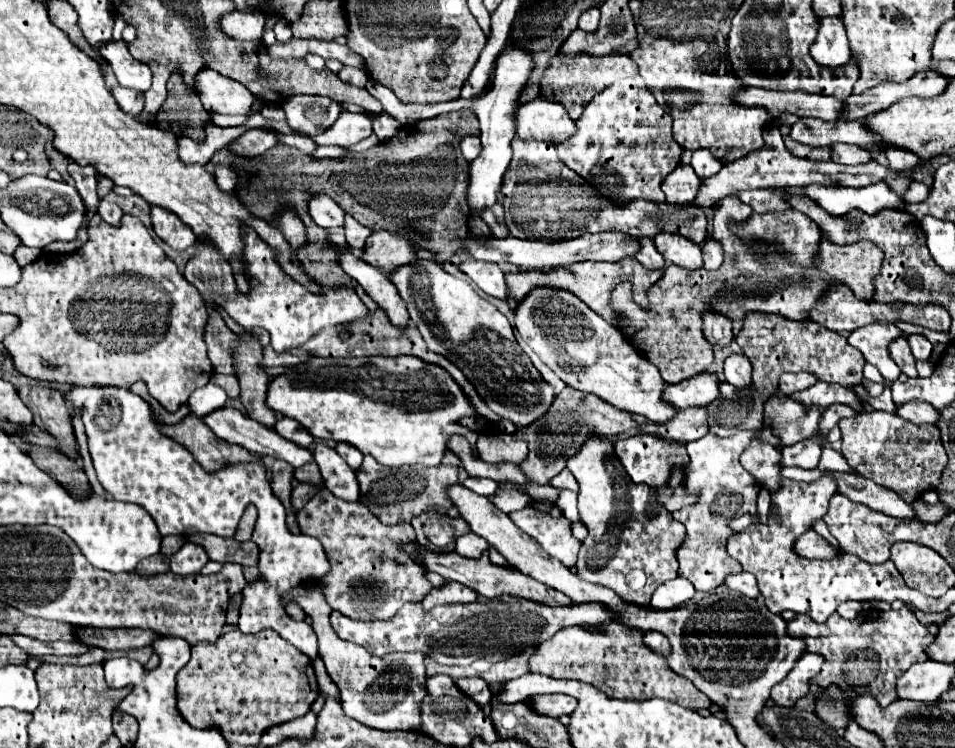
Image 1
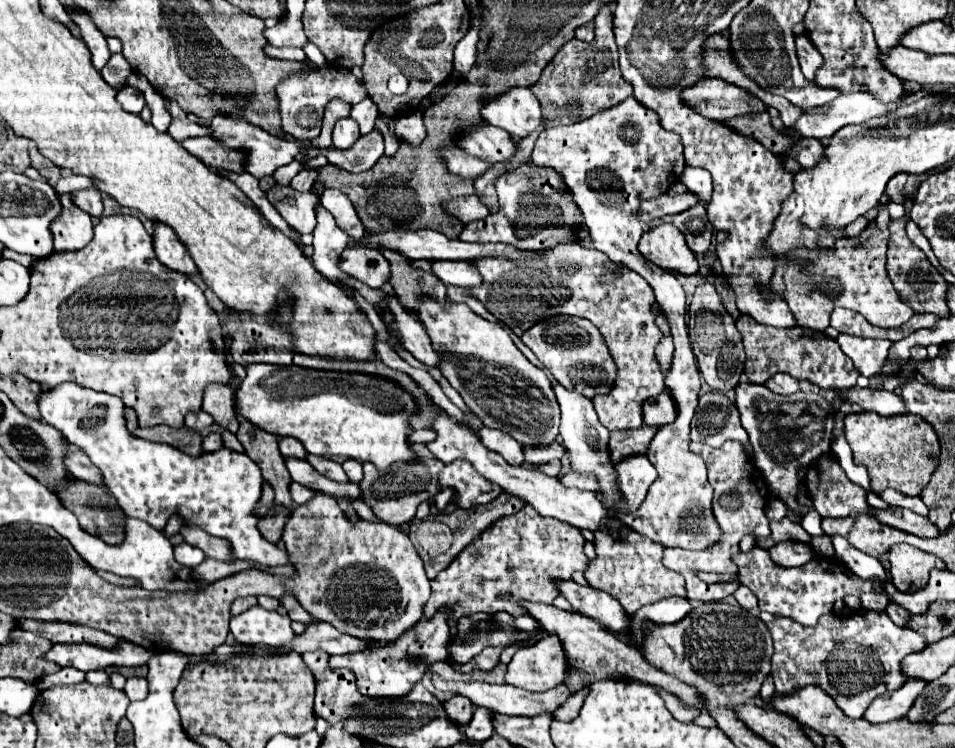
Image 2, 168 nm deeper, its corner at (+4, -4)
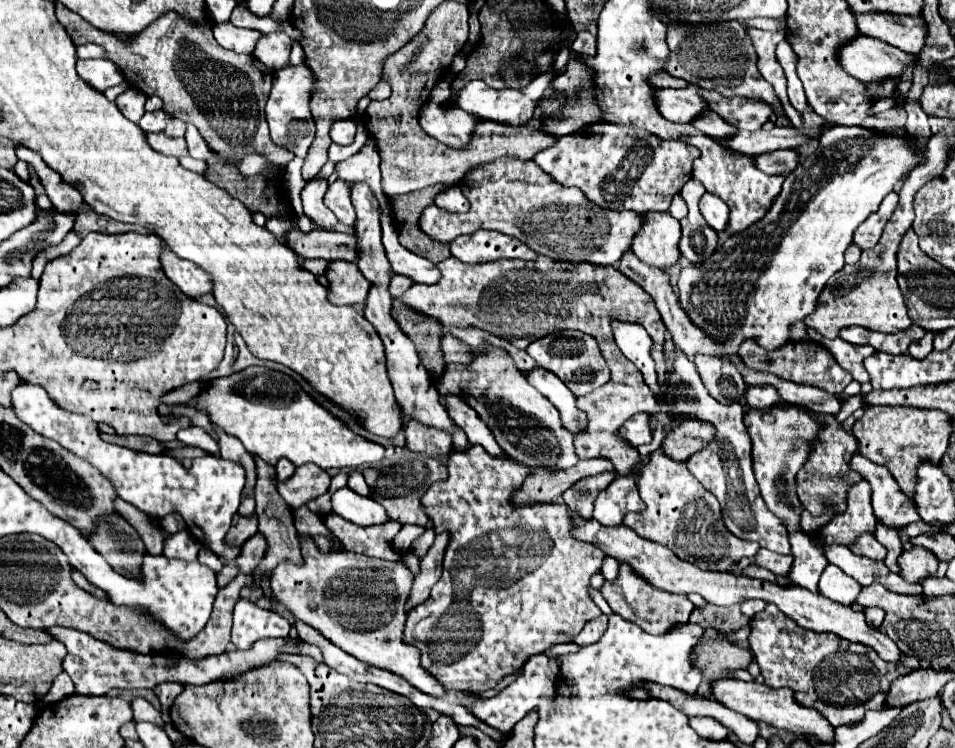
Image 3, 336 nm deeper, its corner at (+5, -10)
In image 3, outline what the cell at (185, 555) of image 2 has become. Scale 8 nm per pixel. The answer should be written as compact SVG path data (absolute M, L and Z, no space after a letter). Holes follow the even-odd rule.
M178 531L178 533L170 535L164 543L164 555L168 559L196 561L198 551L200 551L200 543L188 531Z

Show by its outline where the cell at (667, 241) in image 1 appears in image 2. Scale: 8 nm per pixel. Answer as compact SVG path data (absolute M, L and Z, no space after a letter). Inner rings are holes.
M671 223L645 231L639 239L639 251L649 263L659 265L665 271L677 271L683 275L699 271L699 263L687 247L683 233Z

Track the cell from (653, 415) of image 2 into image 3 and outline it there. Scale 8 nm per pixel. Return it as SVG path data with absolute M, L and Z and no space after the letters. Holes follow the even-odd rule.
M638 413L632 415L626 425L622 425L622 437L628 443L634 443L634 447L652 443L652 427L650 427L652 415L650 413Z

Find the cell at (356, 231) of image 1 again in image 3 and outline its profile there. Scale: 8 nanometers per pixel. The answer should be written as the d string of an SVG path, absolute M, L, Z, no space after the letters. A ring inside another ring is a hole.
M336 179L328 187L328 191L324 195L324 203L338 217L340 223L344 223L346 227L354 229L356 213L354 213L354 207L350 203L350 183L346 183L342 179Z

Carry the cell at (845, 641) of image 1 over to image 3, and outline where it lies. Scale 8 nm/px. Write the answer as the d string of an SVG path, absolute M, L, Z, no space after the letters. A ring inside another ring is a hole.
M766 605L766 609L762 613L758 613L752 621L750 621L752 633L750 633L750 649L754 651L754 657L758 661L758 667L762 671L764 683L768 687L790 687L794 689L794 697L808 707L818 709L834 727L838 725L846 725L846 723L858 723L862 721L864 711L868 709L878 709L884 705L890 683L900 677L906 675L914 669L920 667L918 657L914 655L900 655L900 661L896 663L888 663L884 659L878 657L878 653L874 649L870 649L868 645L862 643L854 643L848 639L840 639L834 633L816 633L810 629L800 627L796 621L792 621L788 615L784 615L776 605Z

